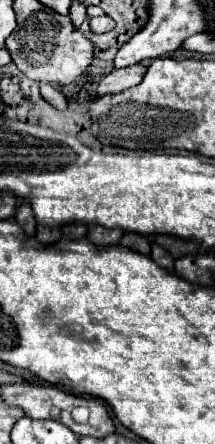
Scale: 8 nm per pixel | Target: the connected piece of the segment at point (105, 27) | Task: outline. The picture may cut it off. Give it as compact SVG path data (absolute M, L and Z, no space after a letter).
M93 17L89 19L89 25L91 25L91 31L101 35L101 33L109 33L113 27L115 27L115 21L111 21L111 17Z

